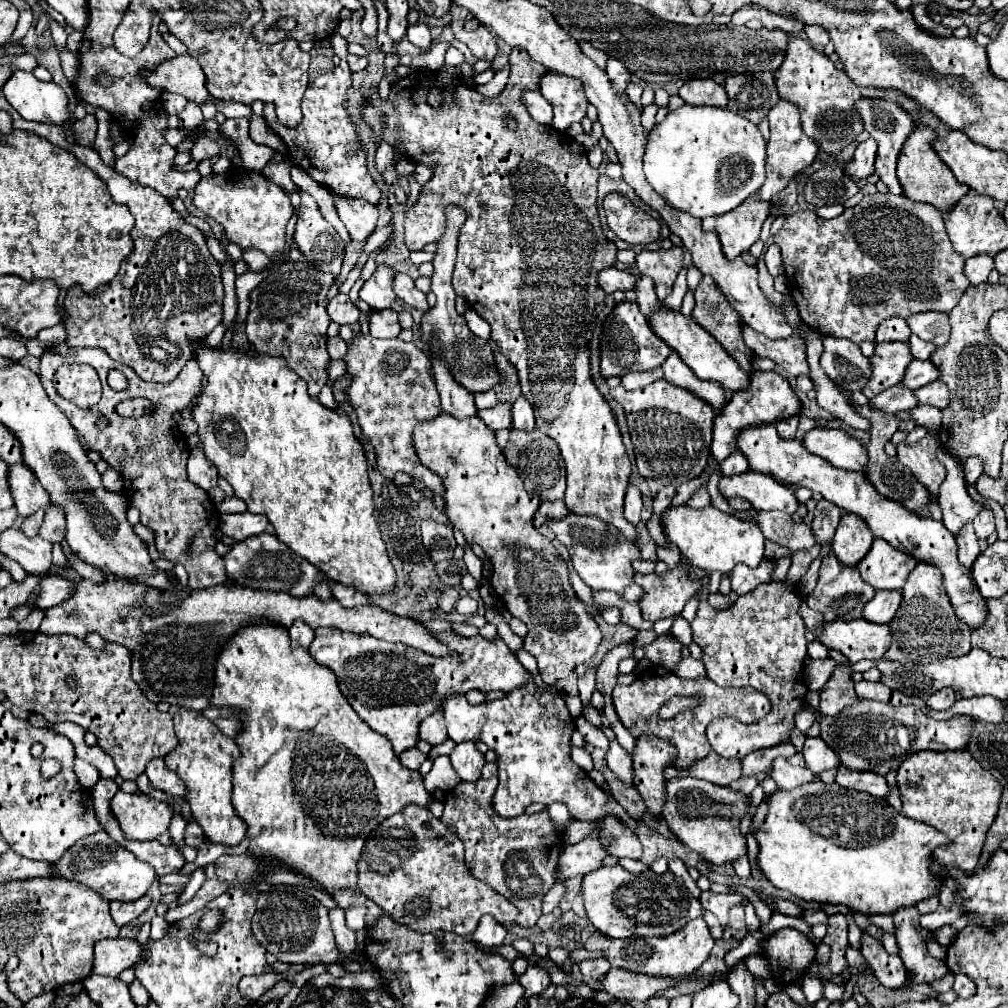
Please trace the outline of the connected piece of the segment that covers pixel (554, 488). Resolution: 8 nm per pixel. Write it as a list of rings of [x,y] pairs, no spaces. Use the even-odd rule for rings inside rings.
[[[512,429],[510,439],[504,447],[504,455],[506,461],[516,469],[516,473],[520,475],[520,479],[524,481],[526,491],[534,491],[540,495],[542,501],[556,501],[556,499],[564,499],[564,489],[566,489],[566,471],[562,465],[562,455],[558,445],[546,437],[544,433],[540,433],[538,429],[534,431],[518,431]]]

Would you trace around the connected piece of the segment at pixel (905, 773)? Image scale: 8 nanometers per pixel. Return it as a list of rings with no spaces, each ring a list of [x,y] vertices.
[[[918,751],[902,763],[896,781],[902,813],[914,821],[932,825],[950,839],[950,845],[938,847],[934,859],[944,867],[956,865],[962,871],[972,873],[978,865],[986,831],[998,813],[1002,785],[994,781],[994,777],[986,773],[966,751]]]

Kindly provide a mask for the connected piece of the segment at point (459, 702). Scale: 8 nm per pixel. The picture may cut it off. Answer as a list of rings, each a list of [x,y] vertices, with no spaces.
[[[530,673],[530,679],[520,685],[518,689],[506,693],[506,697],[480,703],[480,705],[468,705],[464,697],[452,697],[444,701],[444,719],[448,737],[456,743],[464,741],[482,741],[496,753],[496,765],[500,773],[500,785],[494,793],[492,807],[494,811],[504,817],[512,819],[524,813],[524,809],[532,803],[564,803],[576,821],[588,821],[594,825],[592,833],[572,845],[564,847],[558,859],[558,867],[562,875],[568,877],[582,877],[594,869],[602,867],[604,857],[608,855],[604,845],[598,841],[600,825],[598,819],[604,819],[608,815],[618,817],[632,833],[636,833],[636,819],[632,819],[616,799],[608,797],[586,771],[582,771],[570,757],[572,749],[572,733],[576,729],[574,719],[570,717],[566,703],[562,697],[554,697],[544,687],[536,685],[534,675]]]

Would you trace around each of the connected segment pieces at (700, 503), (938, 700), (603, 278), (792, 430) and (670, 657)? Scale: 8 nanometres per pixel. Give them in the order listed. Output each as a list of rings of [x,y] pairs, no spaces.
[[[702,485],[690,499],[688,499],[688,505],[690,507],[704,507],[704,505],[708,505],[710,503],[710,495],[708,495],[708,491],[706,491],[706,485]]]
[[[942,689],[940,693],[934,693],[928,701],[926,701],[926,707],[932,709],[932,711],[946,711],[954,705],[956,697],[954,697],[954,691],[952,689]]]
[[[617,261],[614,266],[615,267],[606,267],[606,269],[602,269],[602,271],[598,273],[598,287],[602,287],[606,293],[630,291],[630,289],[634,289],[634,277],[630,277],[630,273],[626,273],[631,272],[632,266],[624,265],[619,261]]]
[[[788,417],[782,421],[776,421],[778,435],[784,439],[792,439],[796,435],[796,425],[798,425],[798,417]]]
[[[664,633],[654,643],[646,645],[646,647],[636,647],[632,657],[636,661],[646,657],[646,659],[650,659],[654,663],[662,663],[664,667],[676,667],[678,661],[682,659],[680,657],[680,649],[682,649],[682,643],[678,643],[674,637]]]

